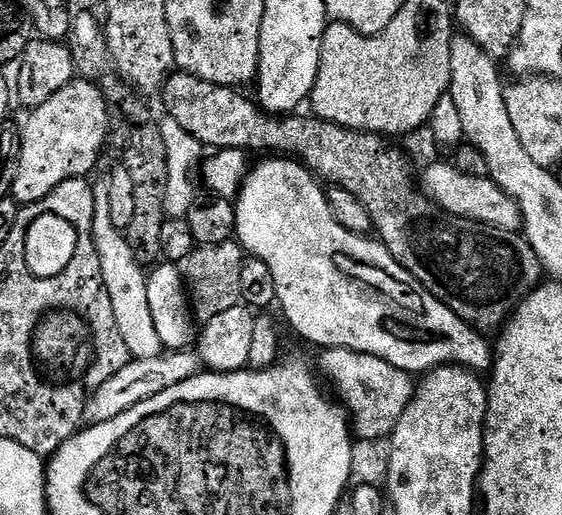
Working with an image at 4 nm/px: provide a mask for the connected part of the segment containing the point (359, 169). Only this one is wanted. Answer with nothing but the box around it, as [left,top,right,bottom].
[163,73,543,333]

